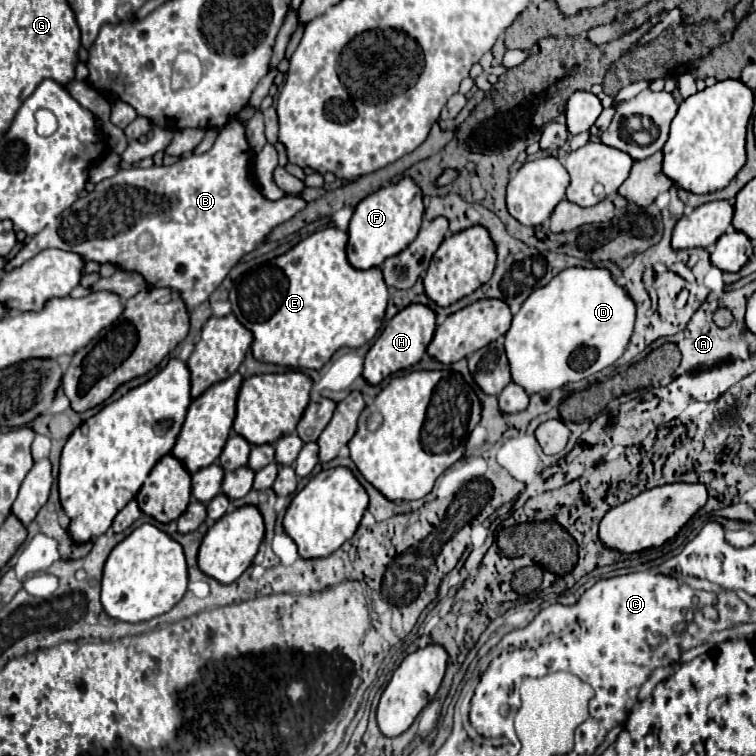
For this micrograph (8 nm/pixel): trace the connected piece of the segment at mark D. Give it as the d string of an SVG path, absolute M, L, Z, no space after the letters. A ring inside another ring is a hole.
M565 269L553 277L549 285L533 291L513 317L511 329L505 335L511 379L521 385L527 395L581 381L609 367L625 353L633 325L635 303L627 291L613 281L607 269ZM581 355L585 357L583 361L591 365L583 367L583 361L579 361Z

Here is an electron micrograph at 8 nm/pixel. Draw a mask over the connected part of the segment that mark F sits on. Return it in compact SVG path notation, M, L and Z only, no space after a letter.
M409 177L365 197L355 207L355 213L347 229L349 263L361 271L379 267L387 257L397 255L417 237L421 221L423 221L423 195L421 195L421 189Z

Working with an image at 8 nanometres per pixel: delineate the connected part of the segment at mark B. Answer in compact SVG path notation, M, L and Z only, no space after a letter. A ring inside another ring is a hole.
M233 119L221 131L215 145L203 155L183 157L169 167L153 165L149 169L121 169L115 177L97 183L95 191L69 207L59 217L59 221L27 239L25 247L9 261L11 269L21 267L27 259L47 247L75 251L97 263L111 263L121 269L137 271L151 287L167 287L171 291L179 291L187 311L193 311L197 305L209 299L209 295L221 285L231 267L237 265L243 255L263 245L267 235L277 225L289 221L307 205L303 197L287 195L277 201L263 197L253 177L249 179L249 171L251 149L245 139L245 127Z

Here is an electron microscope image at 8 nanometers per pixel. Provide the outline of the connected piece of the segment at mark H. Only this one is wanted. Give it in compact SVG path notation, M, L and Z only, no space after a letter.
M409 305L403 311L399 311L387 327L381 331L377 341L371 345L371 349L365 355L365 367L363 367L363 379L369 385L379 385L385 377L413 367L425 353L431 337L435 331L435 313L427 305Z

